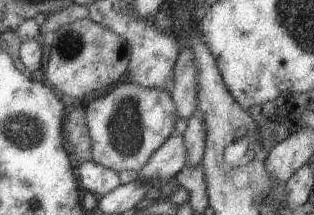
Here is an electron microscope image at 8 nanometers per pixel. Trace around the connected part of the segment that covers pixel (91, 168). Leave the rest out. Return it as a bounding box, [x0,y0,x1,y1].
[76,161,120,198]

